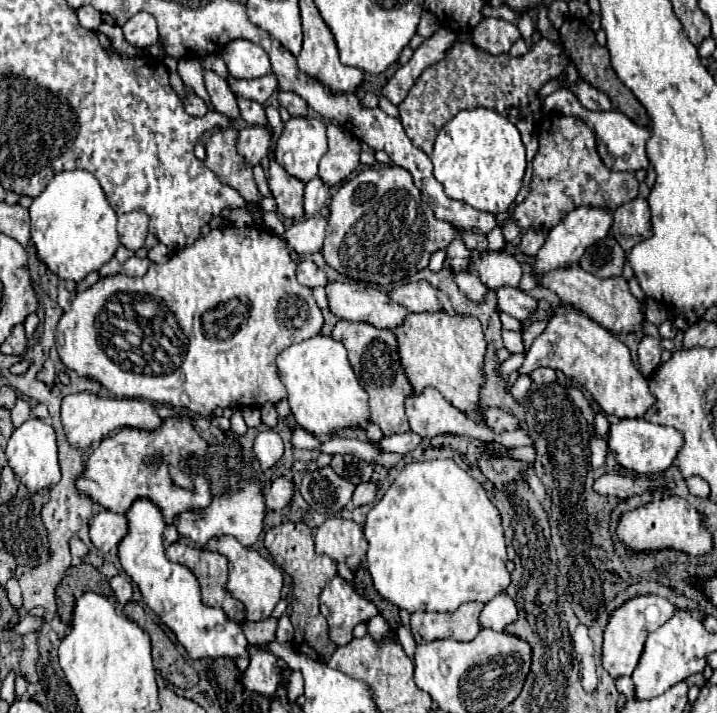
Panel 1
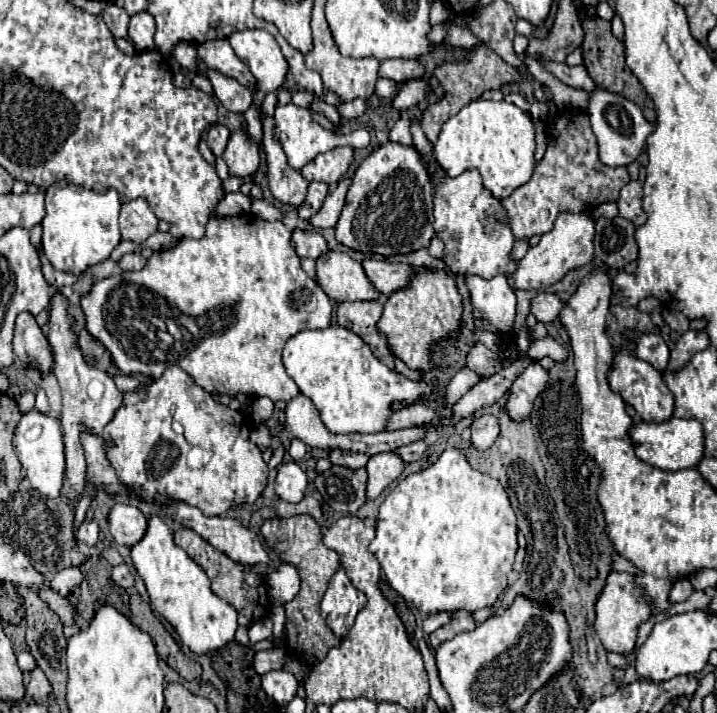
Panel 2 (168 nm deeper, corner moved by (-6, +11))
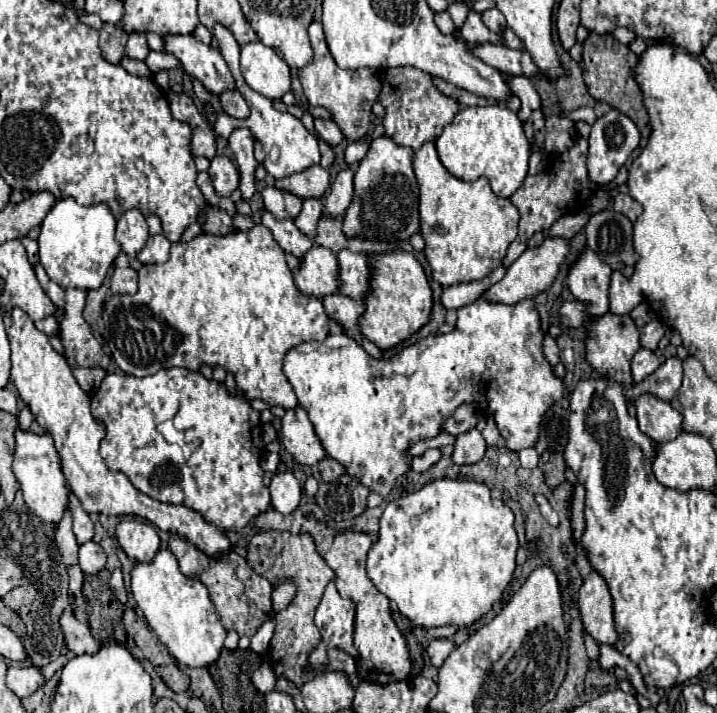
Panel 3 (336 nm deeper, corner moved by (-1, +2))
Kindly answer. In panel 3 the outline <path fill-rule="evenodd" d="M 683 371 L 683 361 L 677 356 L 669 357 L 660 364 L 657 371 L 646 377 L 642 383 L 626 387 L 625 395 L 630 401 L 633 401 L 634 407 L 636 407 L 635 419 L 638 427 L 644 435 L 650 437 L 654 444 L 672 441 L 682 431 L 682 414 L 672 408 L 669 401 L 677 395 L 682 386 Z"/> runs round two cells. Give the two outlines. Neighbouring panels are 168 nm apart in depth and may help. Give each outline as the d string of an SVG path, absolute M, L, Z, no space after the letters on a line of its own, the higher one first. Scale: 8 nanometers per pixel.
M675 357L666 358L657 371L646 377L642 383L626 387L625 395L632 401L642 393L652 393L663 401L674 398L683 383L683 361Z
M642 393L633 401L636 407L635 419L640 431L654 444L672 441L682 431L683 417L672 408L670 402L655 397L652 393Z

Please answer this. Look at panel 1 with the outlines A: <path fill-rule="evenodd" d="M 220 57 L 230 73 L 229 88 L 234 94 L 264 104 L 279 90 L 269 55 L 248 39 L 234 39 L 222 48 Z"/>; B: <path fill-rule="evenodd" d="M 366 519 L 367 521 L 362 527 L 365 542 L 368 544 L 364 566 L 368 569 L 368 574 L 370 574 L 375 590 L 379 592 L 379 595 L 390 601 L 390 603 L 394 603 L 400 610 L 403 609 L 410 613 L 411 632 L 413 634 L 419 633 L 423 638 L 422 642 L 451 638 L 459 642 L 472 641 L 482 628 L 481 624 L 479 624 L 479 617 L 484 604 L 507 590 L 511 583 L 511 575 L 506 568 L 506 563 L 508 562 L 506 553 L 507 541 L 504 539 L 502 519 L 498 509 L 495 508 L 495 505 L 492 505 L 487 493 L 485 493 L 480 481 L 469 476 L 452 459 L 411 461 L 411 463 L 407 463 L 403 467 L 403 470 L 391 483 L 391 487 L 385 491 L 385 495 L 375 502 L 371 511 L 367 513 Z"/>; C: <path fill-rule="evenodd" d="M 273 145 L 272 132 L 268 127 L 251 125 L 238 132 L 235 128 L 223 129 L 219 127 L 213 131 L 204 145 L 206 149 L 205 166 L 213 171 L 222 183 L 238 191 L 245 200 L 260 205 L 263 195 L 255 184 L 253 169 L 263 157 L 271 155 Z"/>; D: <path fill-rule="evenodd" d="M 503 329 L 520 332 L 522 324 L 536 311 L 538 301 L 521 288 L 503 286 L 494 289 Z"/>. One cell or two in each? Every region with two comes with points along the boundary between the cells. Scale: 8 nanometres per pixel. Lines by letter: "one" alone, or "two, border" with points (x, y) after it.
A: two, border (271, 73), (268, 72), (257, 78), (250, 79), (230, 78)
B: two, border (484, 603), (471, 600), (463, 602), (452, 611), (416, 610), (410, 613)
C: two, border (238, 132), (236, 150), (253, 166)
D: two, border (499, 311), (510, 314), (522, 323)

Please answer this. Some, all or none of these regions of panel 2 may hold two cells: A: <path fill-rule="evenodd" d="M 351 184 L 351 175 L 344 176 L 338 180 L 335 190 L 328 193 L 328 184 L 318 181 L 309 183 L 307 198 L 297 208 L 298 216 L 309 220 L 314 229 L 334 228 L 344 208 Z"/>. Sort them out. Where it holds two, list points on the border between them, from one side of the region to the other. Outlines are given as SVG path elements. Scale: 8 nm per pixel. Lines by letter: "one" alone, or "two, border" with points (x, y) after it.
A: two, border (328, 193), (322, 205), (310, 220)

